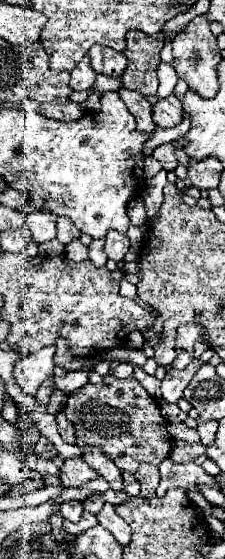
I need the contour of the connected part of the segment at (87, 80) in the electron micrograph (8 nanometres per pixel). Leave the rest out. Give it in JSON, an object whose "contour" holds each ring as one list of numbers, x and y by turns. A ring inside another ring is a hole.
{"contour":[[84,57,84,61,80,61,80,65,76,65,76,69,72,69,72,79,70,79,70,87,74,91,86,91,92,87,96,73,92,73,90,67,90,57]]}

